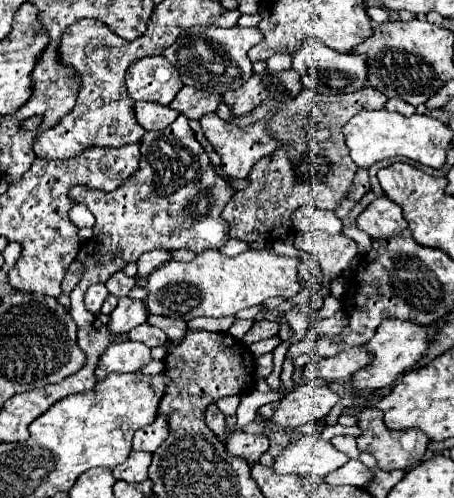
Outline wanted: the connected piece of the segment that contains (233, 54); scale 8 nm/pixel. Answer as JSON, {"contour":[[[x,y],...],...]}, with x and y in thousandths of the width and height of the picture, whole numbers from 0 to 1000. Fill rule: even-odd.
{"contour":[[[425,52],[407,60],[381,84],[359,112],[385,133],[407,173],[443,177],[465,189],[496,189],[500,181],[526,177],[535,165],[544,165],[557,149],[557,129],[544,116],[544,100],[579,80],[579,68],[566,52],[557,56],[478,56],[478,52]]]}

